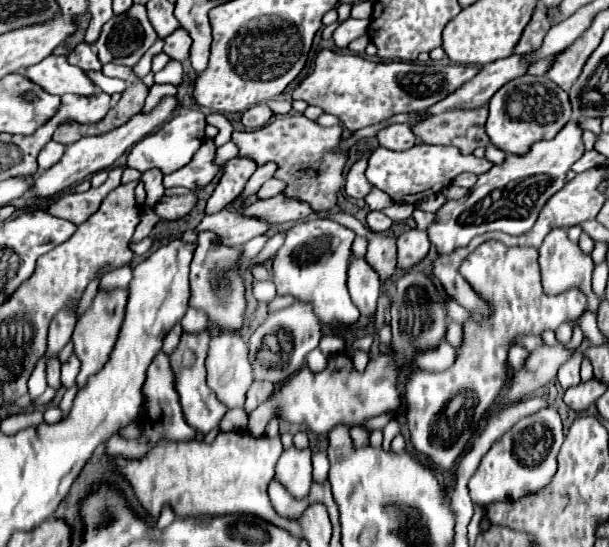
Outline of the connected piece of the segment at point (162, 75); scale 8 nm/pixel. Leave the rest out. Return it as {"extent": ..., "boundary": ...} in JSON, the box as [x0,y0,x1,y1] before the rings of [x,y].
{"extent":[154,60,182,86],"boundary":[[[170,60],[156,76],[154,82],[170,82],[174,86],[178,86],[182,82],[182,66],[178,60]]]}

